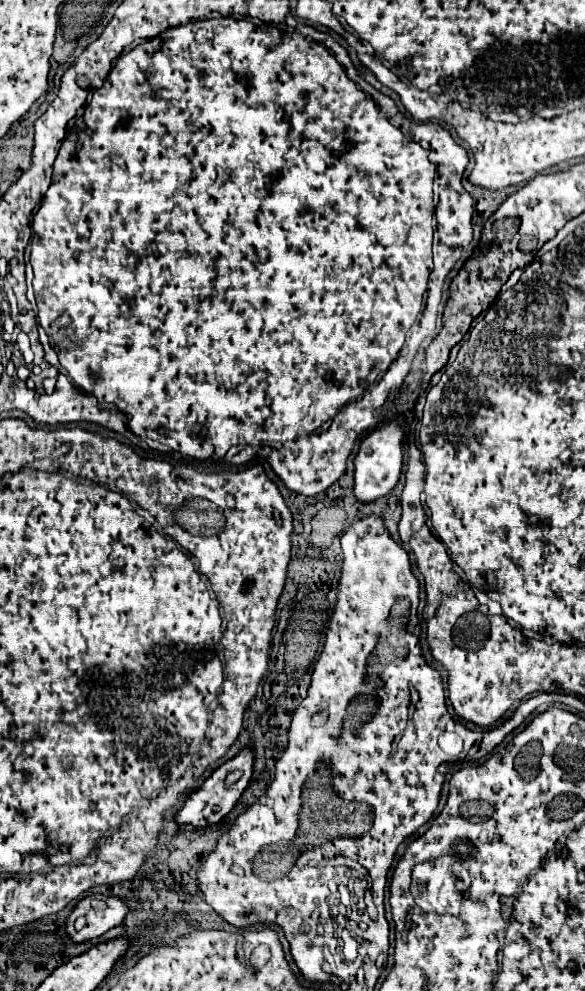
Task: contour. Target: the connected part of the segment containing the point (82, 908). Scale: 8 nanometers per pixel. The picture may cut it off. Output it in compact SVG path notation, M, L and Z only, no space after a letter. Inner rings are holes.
M92 894L86 896L78 902L78 906L74 908L74 912L68 916L66 920L66 932L74 942L86 942L92 940L96 936L102 936L104 932L108 932L110 928L122 924L122 920L128 914L128 904L126 900L118 898L118 896L106 896L106 894ZM78 916L86 916L88 924L86 928L82 928L80 932L74 930L74 920Z

